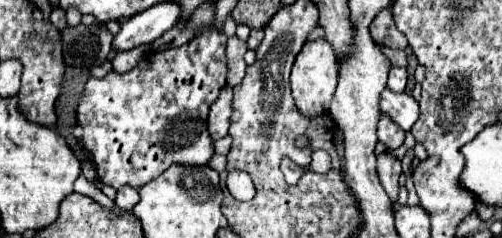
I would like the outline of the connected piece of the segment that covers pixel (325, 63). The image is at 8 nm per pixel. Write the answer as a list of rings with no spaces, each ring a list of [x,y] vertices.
[[[324,38],[308,40],[296,56],[290,80],[292,80],[292,96],[296,100],[298,110],[302,110],[304,116],[316,116],[328,112],[338,82],[338,58],[334,48],[330,48],[330,44],[326,44]]]

